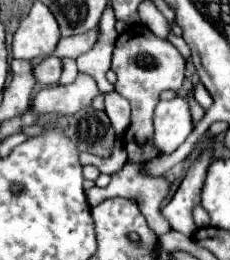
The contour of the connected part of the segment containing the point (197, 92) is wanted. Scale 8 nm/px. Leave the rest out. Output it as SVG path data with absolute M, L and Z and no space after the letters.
M198 83L198 85L194 87L194 96L197 102L203 108L207 109L213 104L211 95L209 94L209 92L207 92L206 88L201 83Z

